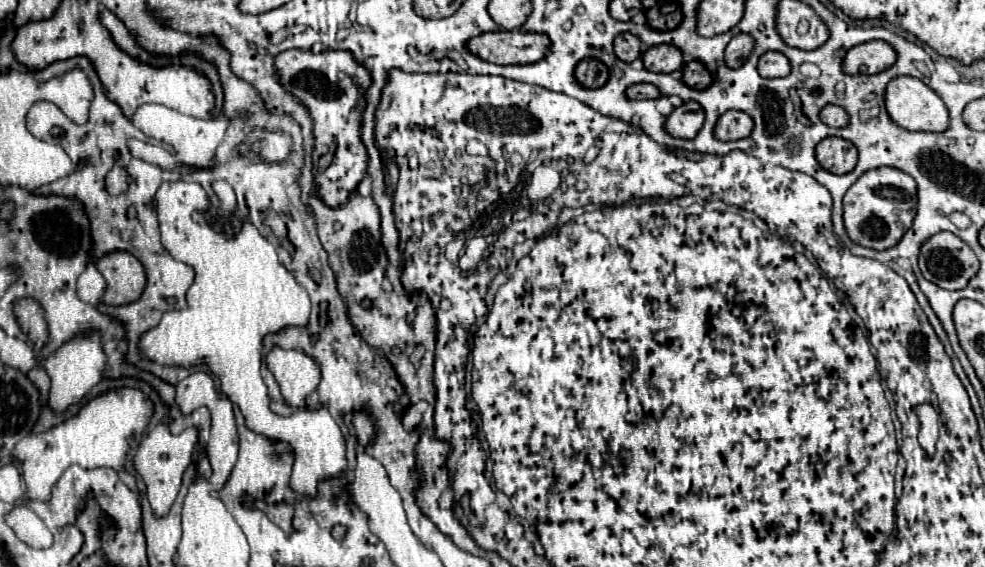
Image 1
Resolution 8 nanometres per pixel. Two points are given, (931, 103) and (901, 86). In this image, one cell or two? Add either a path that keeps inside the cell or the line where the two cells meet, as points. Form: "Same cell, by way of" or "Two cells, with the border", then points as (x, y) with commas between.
Same cell, by way of (910, 83)

